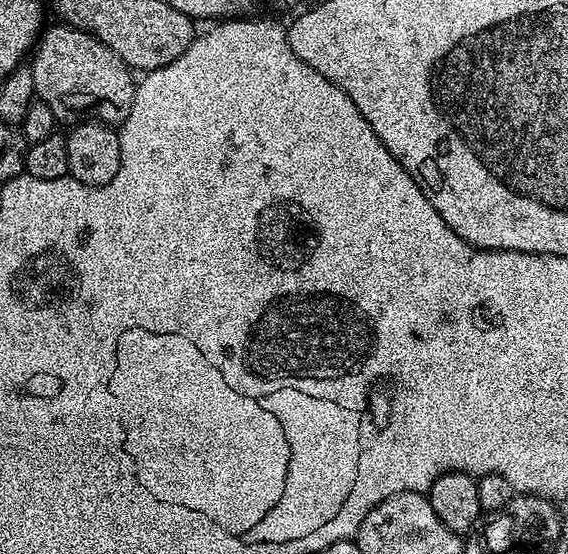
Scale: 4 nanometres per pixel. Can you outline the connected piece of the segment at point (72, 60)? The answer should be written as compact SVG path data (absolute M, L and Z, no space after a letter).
M57 24L43 29L33 51L30 71L37 101L52 108L59 123L81 124L87 120L121 124L132 108L135 75L130 67L100 40L74 26Z

